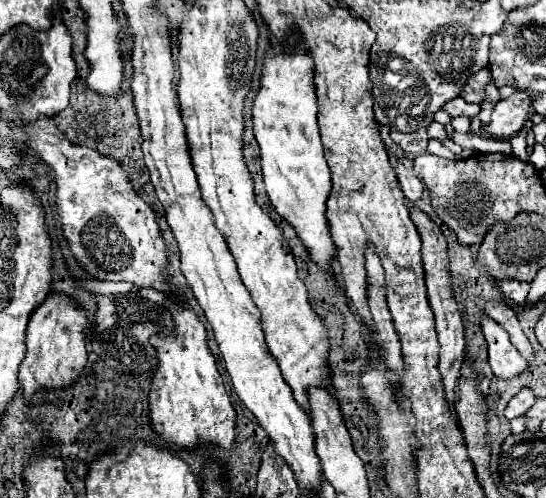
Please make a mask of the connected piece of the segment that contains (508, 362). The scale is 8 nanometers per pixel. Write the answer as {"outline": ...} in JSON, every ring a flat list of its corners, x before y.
{"outline":[[481,317,481,329,489,343,489,365,493,373,501,379,513,379,527,369,527,361,511,345,509,333,501,329,491,317]]}

